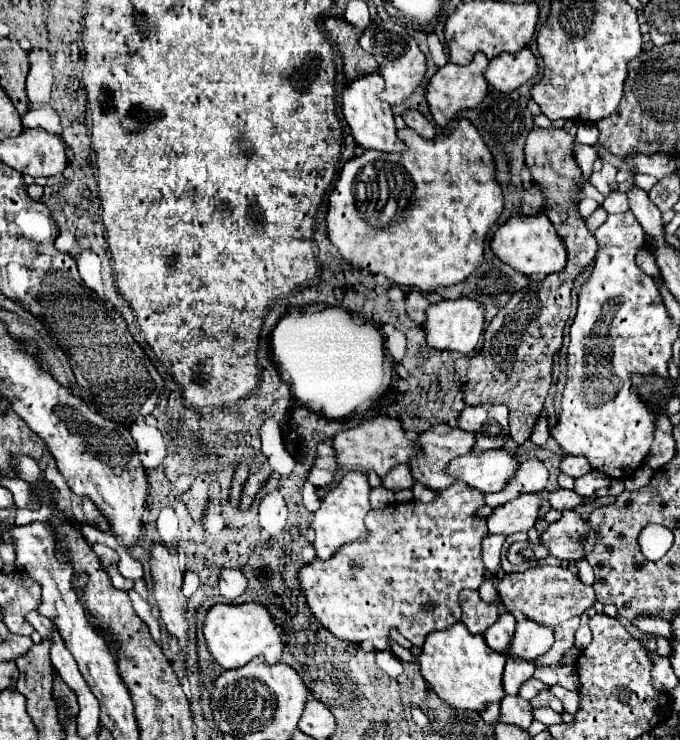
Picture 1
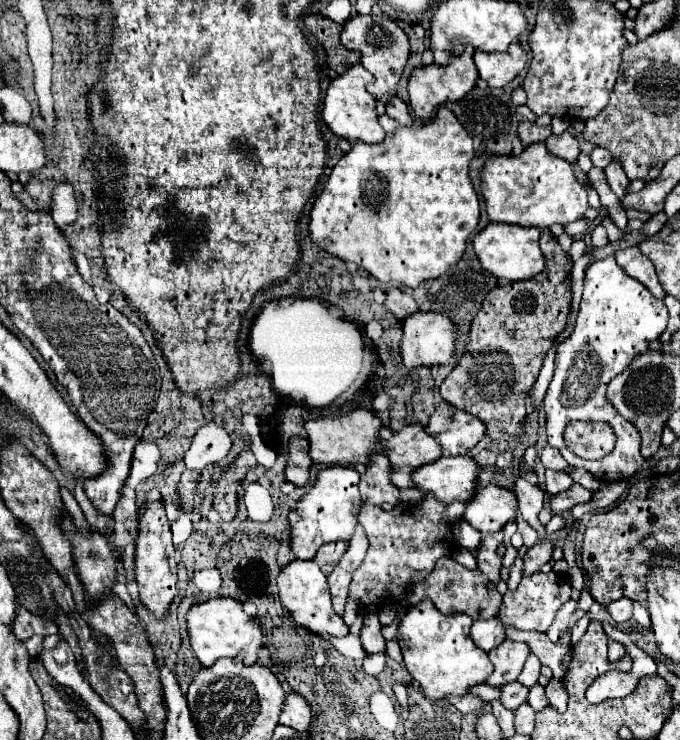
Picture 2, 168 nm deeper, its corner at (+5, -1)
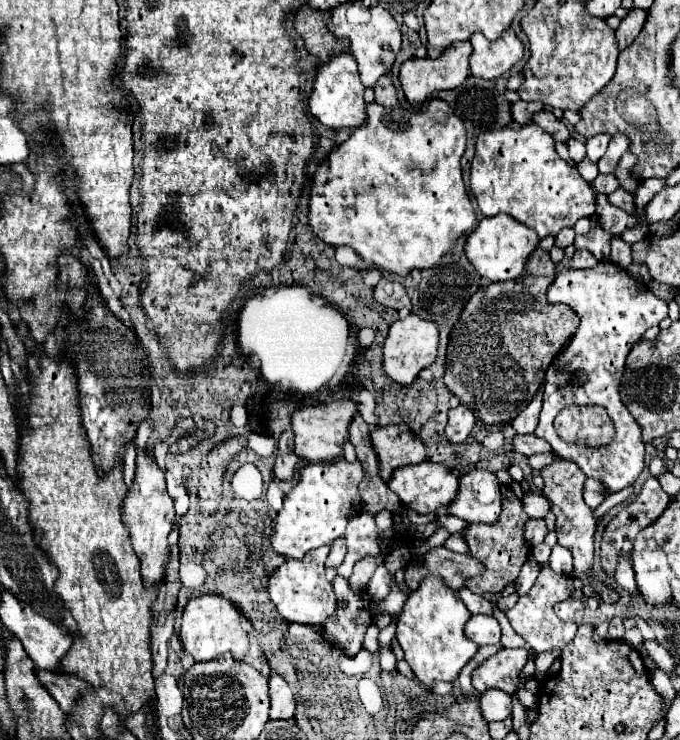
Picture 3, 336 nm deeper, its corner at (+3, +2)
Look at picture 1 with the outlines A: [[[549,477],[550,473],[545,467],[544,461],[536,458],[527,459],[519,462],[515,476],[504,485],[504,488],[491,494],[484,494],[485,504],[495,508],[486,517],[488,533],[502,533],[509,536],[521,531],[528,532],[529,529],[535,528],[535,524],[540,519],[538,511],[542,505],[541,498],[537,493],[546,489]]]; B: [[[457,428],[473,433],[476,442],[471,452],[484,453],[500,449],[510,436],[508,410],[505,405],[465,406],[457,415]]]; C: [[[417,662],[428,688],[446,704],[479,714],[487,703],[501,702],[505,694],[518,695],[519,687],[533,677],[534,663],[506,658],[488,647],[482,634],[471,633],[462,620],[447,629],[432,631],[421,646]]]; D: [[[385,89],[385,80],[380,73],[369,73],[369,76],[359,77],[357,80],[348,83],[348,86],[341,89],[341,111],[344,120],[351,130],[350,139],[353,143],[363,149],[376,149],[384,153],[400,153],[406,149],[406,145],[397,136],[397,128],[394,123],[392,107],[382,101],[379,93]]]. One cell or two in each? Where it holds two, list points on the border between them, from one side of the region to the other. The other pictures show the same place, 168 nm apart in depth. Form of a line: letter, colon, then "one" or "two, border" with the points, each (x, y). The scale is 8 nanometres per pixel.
A: two, border (536, 494), (519, 494), (502, 503), (498, 503), (494, 507)
B: one
C: two, border (506, 658), (501, 677), (502, 688), (506, 693)
D: one

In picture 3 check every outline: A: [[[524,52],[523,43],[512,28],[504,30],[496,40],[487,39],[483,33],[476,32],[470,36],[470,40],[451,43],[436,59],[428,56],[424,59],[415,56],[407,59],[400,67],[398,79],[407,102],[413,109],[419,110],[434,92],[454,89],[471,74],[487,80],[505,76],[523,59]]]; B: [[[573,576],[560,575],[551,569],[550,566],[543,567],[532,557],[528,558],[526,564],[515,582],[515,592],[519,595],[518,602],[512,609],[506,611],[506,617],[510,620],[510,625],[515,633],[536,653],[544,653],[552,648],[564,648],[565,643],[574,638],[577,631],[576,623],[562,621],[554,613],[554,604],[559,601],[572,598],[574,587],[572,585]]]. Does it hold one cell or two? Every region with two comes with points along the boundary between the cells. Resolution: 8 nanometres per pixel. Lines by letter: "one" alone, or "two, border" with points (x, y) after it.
A: two, border (469, 40), (468, 42), (472, 48), (468, 60), (470, 74)
B: two, border (543, 567), (538, 572), (533, 585), (519, 597)

